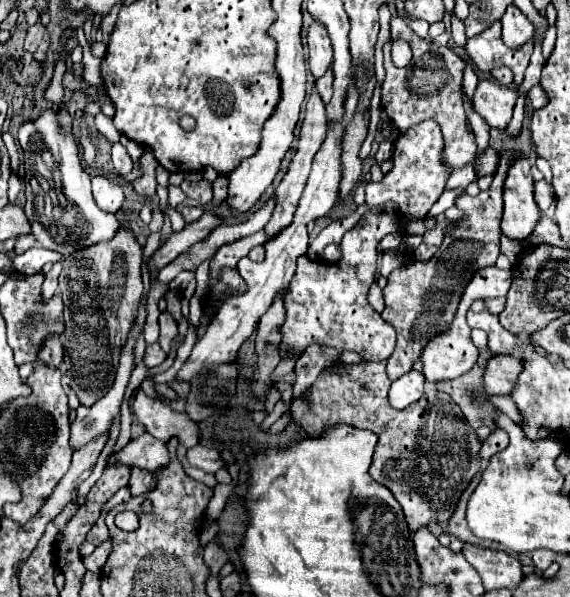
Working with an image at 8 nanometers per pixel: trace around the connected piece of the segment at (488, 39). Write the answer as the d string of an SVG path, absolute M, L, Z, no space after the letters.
M493 23L487 31L471 37L465 45L465 51L479 71L489 73L501 65L509 67L515 75L515 85L519 85L533 53L533 41L527 41L523 47L515 49L507 47L501 39L501 23Z

